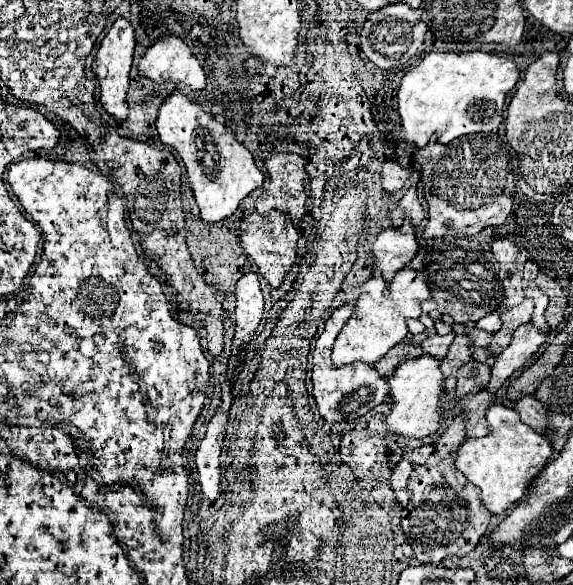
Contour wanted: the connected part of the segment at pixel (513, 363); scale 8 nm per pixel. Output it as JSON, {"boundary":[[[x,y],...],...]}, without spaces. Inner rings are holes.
{"boundary":[[[524,324],[512,334],[512,342],[508,348],[504,348],[496,358],[490,368],[490,382],[486,386],[488,392],[496,394],[500,386],[516,372],[520,372],[526,362],[540,350],[540,346],[546,342],[546,334],[536,330],[534,324]]]}

